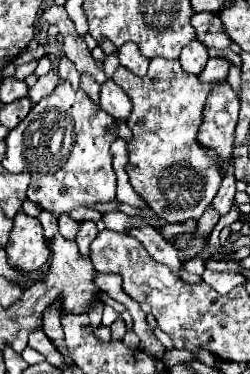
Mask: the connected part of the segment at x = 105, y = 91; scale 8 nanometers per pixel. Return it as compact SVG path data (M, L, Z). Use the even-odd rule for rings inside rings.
M107 80L107 82L101 84L99 106L107 114L111 114L113 118L127 120L127 116L131 114L131 100L129 100L129 96L113 80Z

